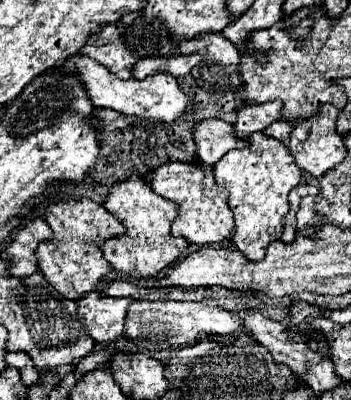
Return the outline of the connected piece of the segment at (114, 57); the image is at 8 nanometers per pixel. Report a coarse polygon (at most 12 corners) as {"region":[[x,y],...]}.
{"region":[[117,27],[91,35],[81,53],[119,79],[141,59]]}

